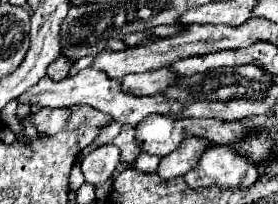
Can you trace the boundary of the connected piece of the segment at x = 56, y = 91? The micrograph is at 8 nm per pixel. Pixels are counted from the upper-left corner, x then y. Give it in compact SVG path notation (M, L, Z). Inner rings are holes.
M85 68L81 70L77 76L73 78L65 78L61 82L53 82L49 76L41 78L41 82L37 82L37 86L33 86L31 92L21 94L21 98L17 98L19 104L31 104L35 108L61 108L61 106L71 106L71 104L87 104L93 106L109 116L113 116L115 120L125 126L125 124L139 124L145 116L151 114L169 114L169 112L179 112L181 104L167 100L163 96L133 96L127 92L121 92L119 82L107 78L105 72L101 70L93 70L93 68Z

